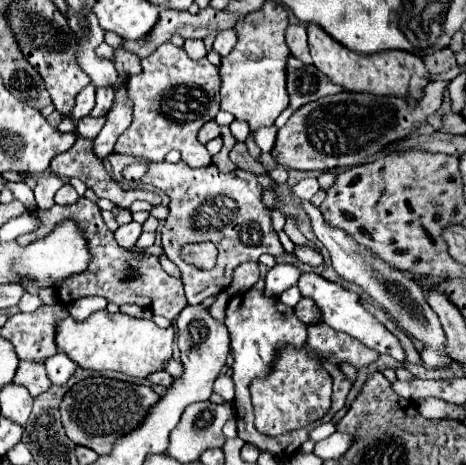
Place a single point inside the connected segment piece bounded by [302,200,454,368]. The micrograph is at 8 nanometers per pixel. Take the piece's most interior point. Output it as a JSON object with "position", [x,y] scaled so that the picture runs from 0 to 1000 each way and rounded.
{"position":[850,628]}

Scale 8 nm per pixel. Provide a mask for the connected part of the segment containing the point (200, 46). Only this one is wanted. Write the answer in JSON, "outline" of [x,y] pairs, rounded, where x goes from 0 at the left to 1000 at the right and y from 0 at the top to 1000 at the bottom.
{"outline":[[[399,86],[395,90],[395,108],[399,108],[399,116],[412,125],[412,129],[429,129],[429,125],[438,125],[442,120],[442,99],[438,99],[438,90],[433,86]]]}

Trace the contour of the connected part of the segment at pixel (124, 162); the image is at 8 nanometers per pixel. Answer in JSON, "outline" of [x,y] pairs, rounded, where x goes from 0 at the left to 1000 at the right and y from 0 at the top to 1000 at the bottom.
{"outline":[[[245,327],[245,331],[232,335],[232,348],[236,348],[236,357],[240,357],[245,383],[262,383],[262,361],[279,353],[279,340],[266,335],[266,331],[249,331],[249,327]]]}

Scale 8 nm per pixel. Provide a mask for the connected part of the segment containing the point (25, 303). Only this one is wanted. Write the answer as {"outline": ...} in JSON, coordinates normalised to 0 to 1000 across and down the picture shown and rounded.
{"outline":[[[52,632],[39,649],[43,671],[73,671],[82,658],[90,658],[90,645],[82,637],[69,637],[69,632]]]}

